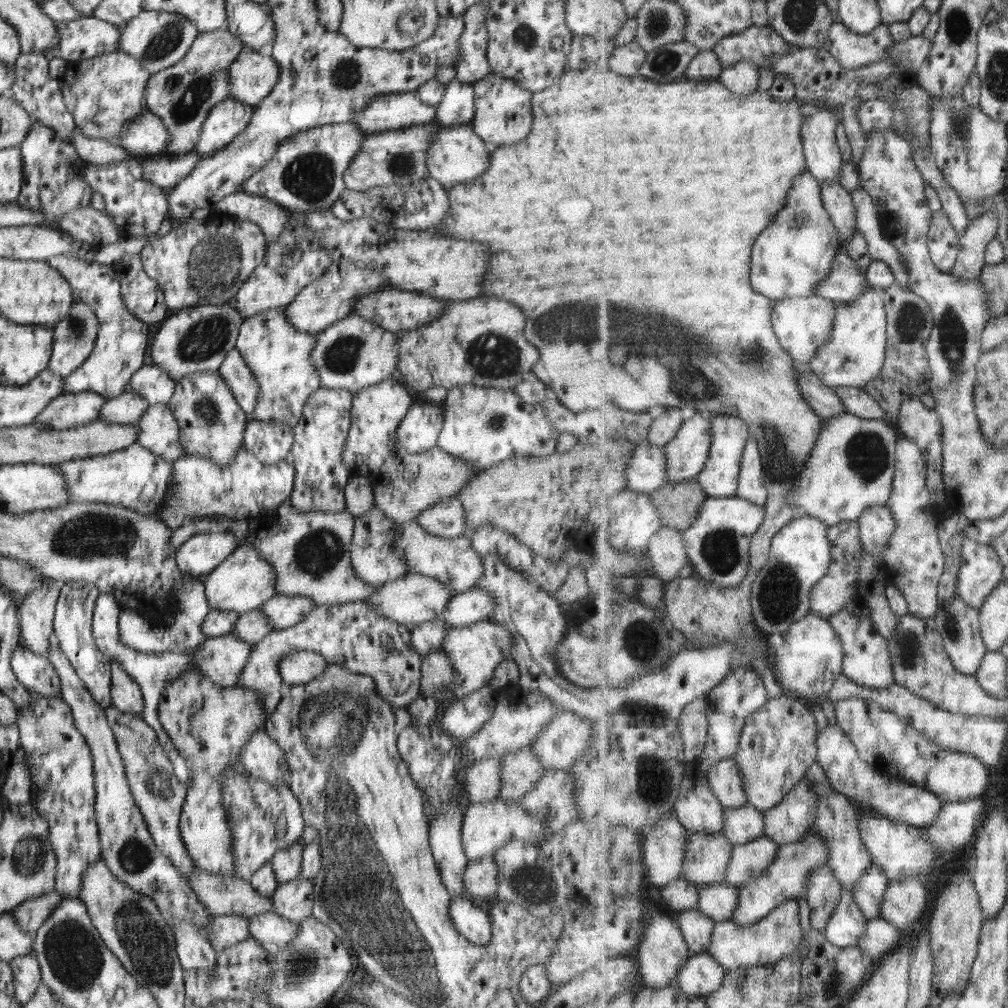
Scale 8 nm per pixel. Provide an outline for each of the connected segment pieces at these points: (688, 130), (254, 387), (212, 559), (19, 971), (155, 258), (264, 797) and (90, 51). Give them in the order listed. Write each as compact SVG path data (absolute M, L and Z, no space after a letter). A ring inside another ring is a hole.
M600 63L594 64L582 68L569 68L566 72L561 74L560 80L557 80L556 84L549 85L546 90L541 89L540 92L533 93L531 100L532 110L533 110L533 121L532 121L532 130L528 134L528 138L524 142L520 142L518 146L501 146L500 148L490 148L491 150L491 159L488 161L489 167L486 169L484 174L480 175L476 180L468 181L466 183L457 184L452 188L449 188L448 198L449 198L449 214L445 216L445 219L440 223L437 233L440 236L446 236L446 238L453 238L456 240L484 240L490 244L490 250L492 250L492 258L490 258L490 268L488 268L488 274L486 274L486 280L484 280L484 286L482 286L482 295L484 297L494 296L494 298L500 298L500 300L510 300L514 302L516 306L520 306L526 314L526 328L524 328L524 336L526 340L533 344L537 349L539 349L539 361L535 367L531 368L531 377L536 380L541 380L547 388L550 389L549 392L554 394L560 402L563 403L564 408L571 409L572 412L577 412L578 414L583 412L591 412L594 418L600 422L604 419L616 417L632 417L642 412L646 412L648 408L653 406L664 406L665 408L669 407L685 407L691 405L695 407L699 412L703 413L723 413L728 415L740 416L740 418L746 419L751 426L751 431L753 438L757 438L760 441L760 446L764 455L765 460L765 472L766 478L768 479L769 488L772 490L769 501L767 502L766 508L768 508L768 518L763 524L761 531L755 534L753 545L752 545L752 554L753 554L753 565L751 570L751 575L748 579L745 580L741 586L735 586L734 588L717 588L715 583L709 582L708 579L702 577L701 580L698 578L675 578L674 580L667 581L665 586L666 591L666 600L668 601L667 612L671 618L671 624L674 628L678 628L681 631L684 631L694 643L698 644L697 648L705 649L708 647L718 647L724 643L740 643L745 648L745 651L749 654L748 660L744 661L745 665L752 666L753 668L758 669L760 673L765 676L766 682L768 682L768 690L770 691L771 698L780 698L788 694L787 688L782 685L774 685L774 681L777 680L777 670L774 668L770 659L768 659L768 654L765 654L766 647L764 647L764 642L767 640L768 633L764 631L755 621L755 613L752 604L752 593L754 580L758 576L759 572L763 570L764 566L770 562L770 558L773 557L773 548L774 548L774 539L784 528L789 524L792 524L801 515L804 515L803 509L799 509L798 506L794 506L794 503L791 503L789 496L791 492L797 487L799 480L802 478L803 472L807 467L807 463L811 458L813 458L813 452L816 450L816 446L822 438L823 430L825 429L825 419L819 412L814 408L814 405L807 399L805 390L803 389L803 384L801 383L800 372L796 368L796 358L792 356L793 354L784 346L784 343L781 341L780 335L777 333L775 324L774 324L774 311L776 309L775 300L760 294L756 288L754 288L753 283L753 274L752 274L752 263L754 263L754 248L756 247L757 241L760 239L761 235L764 235L764 232L767 232L768 228L771 228L775 224L775 219L779 214L789 205L789 196L791 195L792 189L795 187L795 182L797 178L800 178L803 174L806 174L810 170L809 162L807 161L807 150L805 145L805 136L804 136L804 127L809 120L809 116L804 114L802 110L802 105L804 101L800 98L791 100L790 102L781 101L770 89L762 89L751 92L751 95L738 95L737 92L734 92L732 88L728 85L725 85L721 79L692 79L688 76L680 78L676 81L669 83L657 83L649 76L644 74L641 75L626 75L616 72L610 64ZM554 250L556 250L556 282L554 282L554 262L552 262L552 256L554 256ZM580 324L584 324L584 328L588 328L588 332L592 332L592 342L580 342Z
M235 348L230 350L218 372L224 377L242 410L250 415L257 403L259 384L256 376L252 376L252 370L246 366L240 351Z
M228 531L224 534L198 532L176 549L177 567L192 577L205 580L237 545L237 538Z
M34 954L18 956L9 963L13 972L14 996L20 1004L26 1004L41 984L41 968Z
M220 218L216 222L206 221L198 224L197 220L188 219L182 226L173 227L166 236L154 233L148 235L148 242L140 252L140 262L144 273L155 279L163 292L166 307L170 310L184 308L222 305L233 303L244 281L262 264L265 254L265 236L255 223L236 220L236 218Z
M237 763L222 773L220 790L233 826L232 850L236 854L235 876L238 878L248 880L265 862L271 861L276 852L302 842L305 820L301 815L300 803L290 790L289 782L272 786L252 777Z
M94 16L56 24L59 42L47 48L44 56L60 57L68 62L86 60L100 54L119 50L122 27L112 26Z

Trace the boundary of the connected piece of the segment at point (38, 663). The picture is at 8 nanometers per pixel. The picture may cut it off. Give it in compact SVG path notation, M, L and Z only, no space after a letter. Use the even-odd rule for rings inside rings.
M21 643L13 650L11 667L29 692L46 698L61 696L61 680L49 659L49 653L38 656Z

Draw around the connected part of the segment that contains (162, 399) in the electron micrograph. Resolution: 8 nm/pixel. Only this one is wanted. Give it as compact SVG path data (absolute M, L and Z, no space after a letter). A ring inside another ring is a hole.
M147 363L132 375L128 388L143 396L149 404L168 403L178 384L172 377L160 372L160 368Z

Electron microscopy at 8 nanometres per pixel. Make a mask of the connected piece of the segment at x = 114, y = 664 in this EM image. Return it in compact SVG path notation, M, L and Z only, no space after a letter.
M111 658L111 702L113 708L128 715L141 716L144 710L143 694L137 682L125 672L121 664Z

